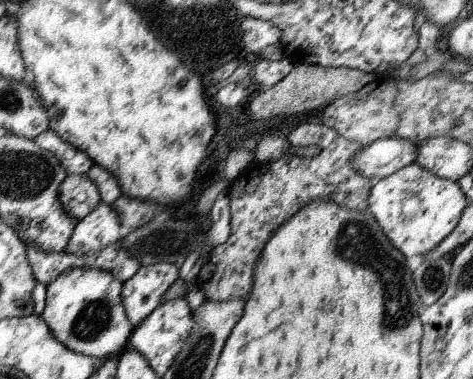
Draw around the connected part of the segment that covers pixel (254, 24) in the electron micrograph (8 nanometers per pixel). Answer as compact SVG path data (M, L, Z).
M244 16L239 20L239 29L242 31L244 49L256 55L264 47L279 41L281 36L281 31L272 22L250 16Z

